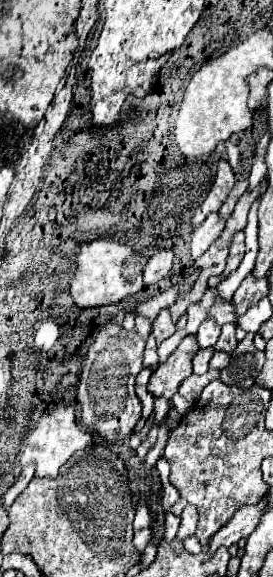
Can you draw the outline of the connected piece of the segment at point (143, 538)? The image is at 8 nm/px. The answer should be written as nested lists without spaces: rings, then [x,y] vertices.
[[[144,528],[134,533],[133,543],[141,555],[143,554],[144,549],[149,543],[151,537],[152,531],[150,528]]]

